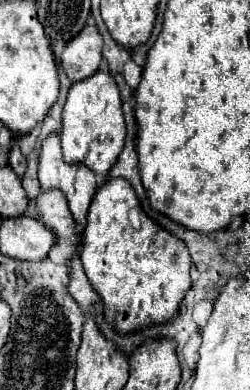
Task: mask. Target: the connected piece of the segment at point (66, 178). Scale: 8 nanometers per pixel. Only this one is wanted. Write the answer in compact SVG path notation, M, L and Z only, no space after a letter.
M52 132L42 140L38 178L42 188L60 188L68 198L74 220L78 224L86 222L86 210L98 188L96 174L86 166L70 166L64 162L58 132Z

